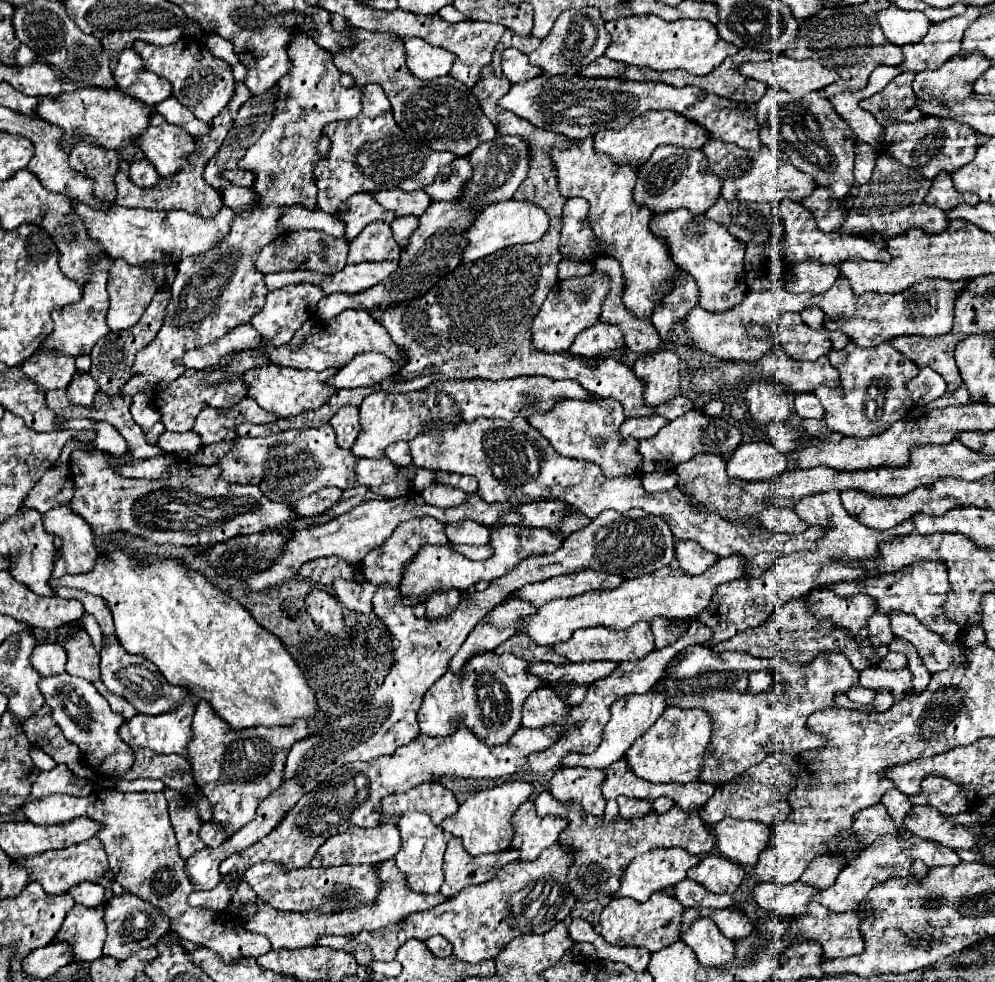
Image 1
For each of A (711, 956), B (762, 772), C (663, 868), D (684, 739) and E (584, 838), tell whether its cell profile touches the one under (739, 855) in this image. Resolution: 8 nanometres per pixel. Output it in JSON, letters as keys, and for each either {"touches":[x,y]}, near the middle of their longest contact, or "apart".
{"A":"apart","B":{"touches":[742,819]},"C":"apart","D":"apart","E":{"touches":[716,835]}}

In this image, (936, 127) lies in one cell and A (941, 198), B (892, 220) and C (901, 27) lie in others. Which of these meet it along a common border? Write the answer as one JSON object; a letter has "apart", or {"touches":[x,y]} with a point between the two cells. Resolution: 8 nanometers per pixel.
{"A":{"touches":[940,171]},"B":{"touches":[907,166]},"C":"apart"}

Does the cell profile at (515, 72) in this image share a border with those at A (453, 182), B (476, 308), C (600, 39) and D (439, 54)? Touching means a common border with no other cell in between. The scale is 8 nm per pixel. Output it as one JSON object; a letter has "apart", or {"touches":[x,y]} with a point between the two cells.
{"A":"apart","B":{"touches":[501,67]},"C":{"touches":[535,65]},"D":"apart"}

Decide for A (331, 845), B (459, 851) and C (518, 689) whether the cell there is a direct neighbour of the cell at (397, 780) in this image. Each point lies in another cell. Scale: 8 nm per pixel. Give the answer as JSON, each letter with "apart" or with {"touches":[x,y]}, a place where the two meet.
{"A":{"touches":[337,834]},"B":"apart","C":{"touches":[472,734]}}

